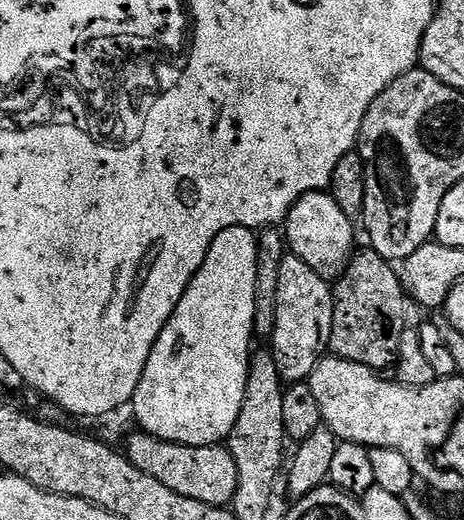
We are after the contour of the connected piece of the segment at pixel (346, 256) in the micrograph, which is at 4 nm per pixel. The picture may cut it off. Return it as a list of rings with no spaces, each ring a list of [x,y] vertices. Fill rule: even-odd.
[[[327,191],[307,192],[290,210],[288,219],[282,225],[286,237],[287,247],[291,255],[302,258],[314,274],[323,280],[335,282],[348,269],[348,261],[354,255],[356,232],[353,221],[346,214],[342,214],[342,206],[334,202],[334,198]]]

